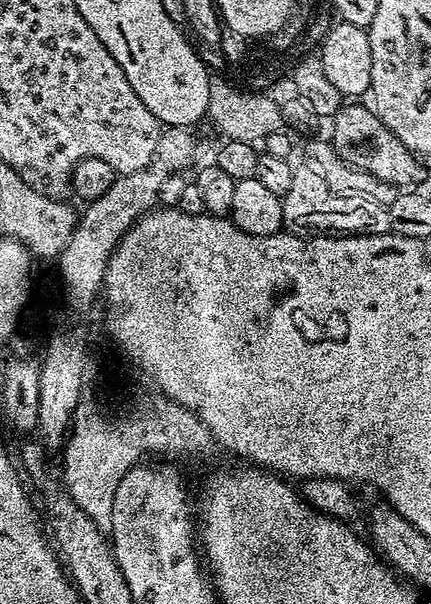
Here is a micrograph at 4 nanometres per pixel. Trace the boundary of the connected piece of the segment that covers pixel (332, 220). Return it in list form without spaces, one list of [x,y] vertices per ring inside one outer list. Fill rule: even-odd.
[[[309,167],[309,169],[293,168],[292,182],[288,188],[290,197],[296,202],[293,205],[285,203],[282,207],[282,219],[284,229],[289,233],[297,235],[328,235],[333,231],[360,231],[363,230],[368,235],[379,235],[389,232],[390,215],[387,205],[374,203],[374,199],[366,199],[359,206],[360,213],[364,216],[364,221],[351,209],[349,202],[345,198],[338,196],[324,181],[324,175],[319,169]],[[304,200],[304,202],[300,202]],[[364,225],[364,229],[362,228]]]

